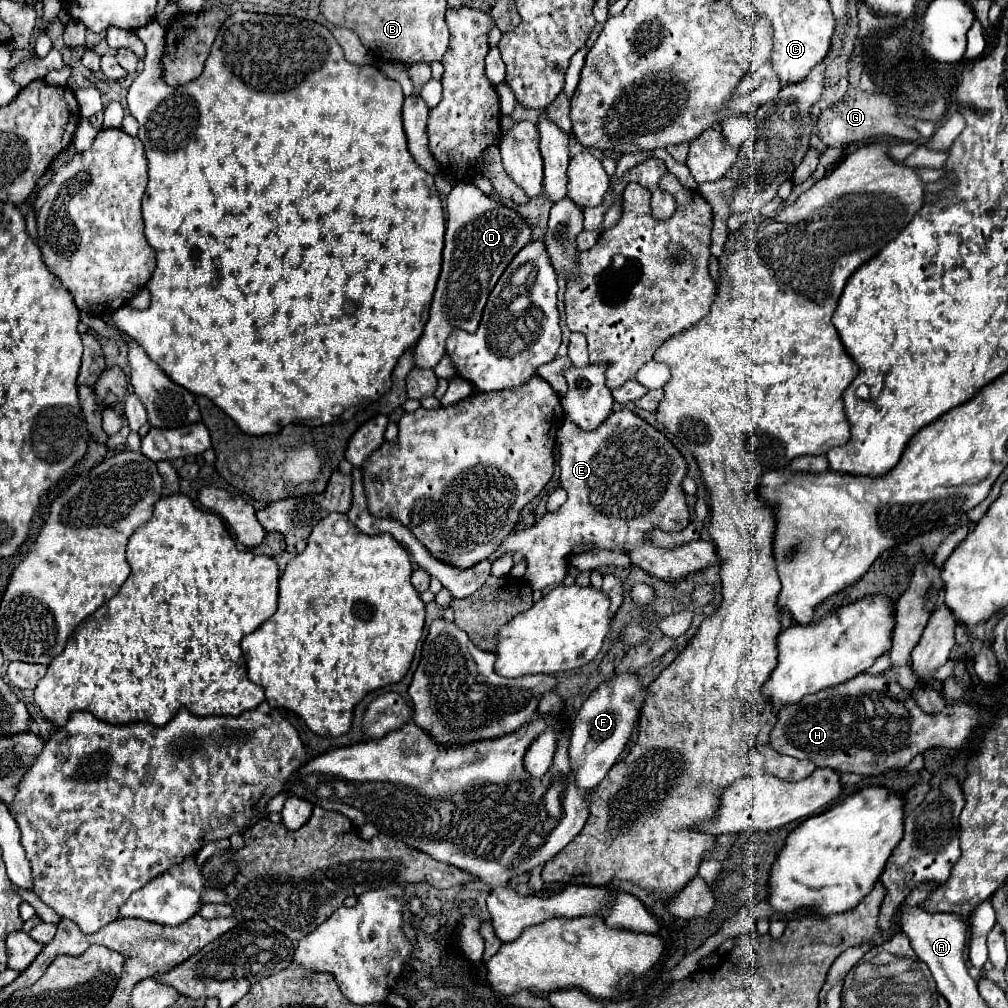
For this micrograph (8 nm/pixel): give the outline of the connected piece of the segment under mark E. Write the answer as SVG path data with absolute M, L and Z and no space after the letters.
M631 410L611 412L609 418L597 426L597 430L585 432L575 422L565 420L557 428L559 442L559 468L561 468L561 486L567 490L567 502L557 510L545 514L531 528L513 532L503 544L501 550L515 552L519 550L525 556L527 572L525 578L535 590L543 590L547 586L557 586L567 576L567 558L571 554L587 552L587 550L621 550L627 552L631 562L645 570L647 574L659 580L681 580L693 572L703 568L721 564L717 548L713 542L689 542L673 550L657 548L645 542L645 532L651 528L661 528L665 532L683 530L689 524L689 510L685 504L685 494L681 488L681 480L687 476L687 466L683 456L675 450L675 446L645 420L635 416Z

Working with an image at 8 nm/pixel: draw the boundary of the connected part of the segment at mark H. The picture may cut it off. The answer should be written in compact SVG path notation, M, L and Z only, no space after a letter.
M867 672L847 680L845 684L825 688L817 694L807 694L797 704L781 704L777 708L777 722L769 734L771 748L779 754L787 754L793 758L807 758L815 762L817 768L831 768L839 774L855 772L863 776L881 774L891 768L905 768L917 754L929 748L961 748L971 732L979 724L979 714L969 704L955 702L947 704L939 714L925 714L923 708L917 706L913 696L901 688L897 682L887 678L885 674L871 676Z

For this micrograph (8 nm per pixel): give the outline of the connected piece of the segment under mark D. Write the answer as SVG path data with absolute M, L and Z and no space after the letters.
M457 182L457 186L447 196L443 268L433 294L429 320L425 324L423 336L415 346L415 366L435 368L435 364L445 354L445 338L449 336L449 330L477 330L493 286L515 258L515 254L529 242L531 226L519 212L483 194L471 182Z

